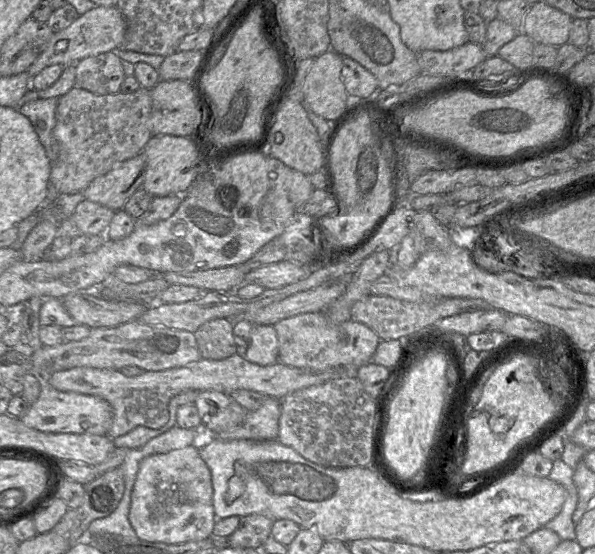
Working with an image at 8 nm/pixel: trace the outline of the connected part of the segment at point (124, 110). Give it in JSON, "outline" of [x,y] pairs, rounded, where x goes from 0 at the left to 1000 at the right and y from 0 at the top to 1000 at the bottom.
{"outline":[[[123,157],[97,177],[89,245],[99,265],[99,282],[87,291],[82,318],[89,345],[97,350],[139,347],[160,321],[239,276],[255,247],[250,233],[254,193],[254,161],[240,157],[222,168],[187,171],[161,171]]]}

